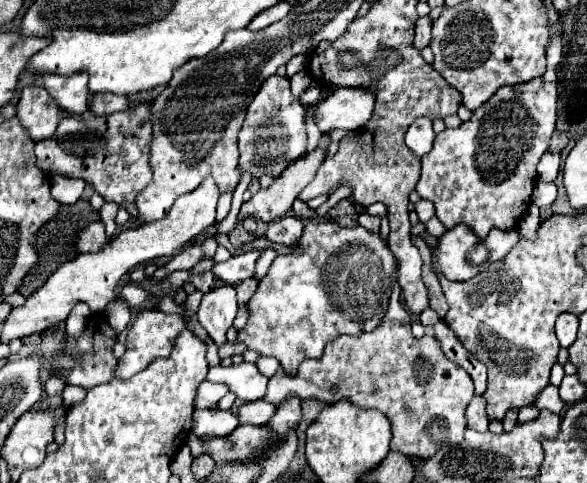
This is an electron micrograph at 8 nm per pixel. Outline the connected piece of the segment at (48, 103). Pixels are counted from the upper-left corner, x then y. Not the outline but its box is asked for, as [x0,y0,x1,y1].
[16,86,60,142]

